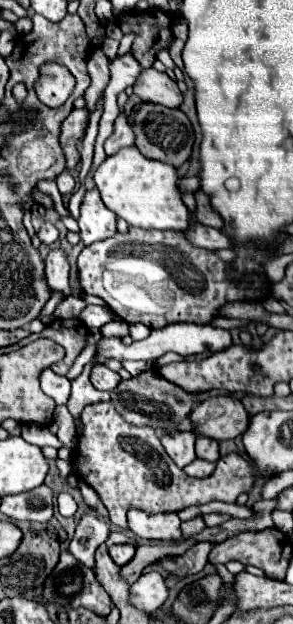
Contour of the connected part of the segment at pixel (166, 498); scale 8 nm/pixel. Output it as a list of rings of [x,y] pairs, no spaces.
[[[102,401],[88,405],[82,411],[82,427],[84,431],[76,447],[76,469],[80,479],[96,489],[110,511],[110,521],[118,527],[126,527],[126,513],[132,507],[146,513],[178,513],[190,505],[202,505],[210,501],[236,503],[240,493],[248,493],[252,489],[256,467],[238,453],[220,457],[216,471],[210,477],[188,477],[166,455],[154,429],[126,423],[112,403]]]

